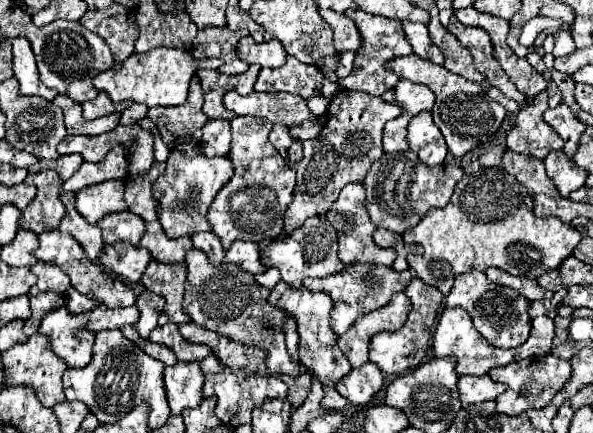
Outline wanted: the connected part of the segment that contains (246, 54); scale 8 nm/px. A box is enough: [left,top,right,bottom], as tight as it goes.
[236,35,288,67]

